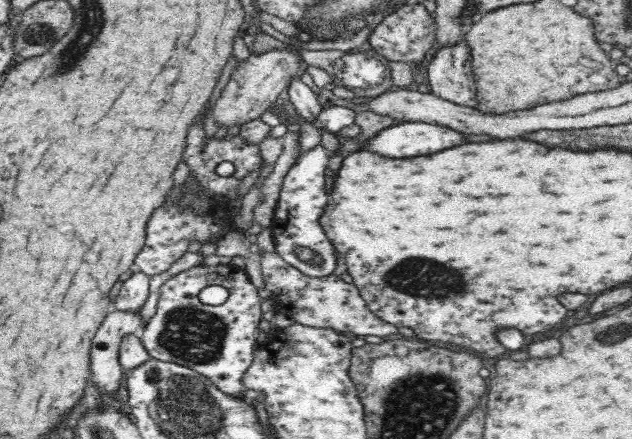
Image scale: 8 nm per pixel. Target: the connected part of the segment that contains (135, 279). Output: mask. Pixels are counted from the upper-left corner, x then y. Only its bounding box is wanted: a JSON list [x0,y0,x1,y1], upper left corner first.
[114,272,150,314]

